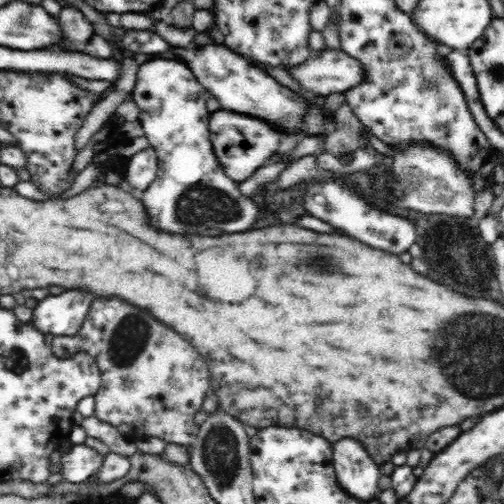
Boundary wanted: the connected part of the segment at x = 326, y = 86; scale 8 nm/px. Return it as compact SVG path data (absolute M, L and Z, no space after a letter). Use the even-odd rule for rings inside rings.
M328 49L306 59L302 64L289 68L290 76L304 89L315 96L326 97L328 94L344 93L356 86L364 78L361 64L348 53L340 49Z

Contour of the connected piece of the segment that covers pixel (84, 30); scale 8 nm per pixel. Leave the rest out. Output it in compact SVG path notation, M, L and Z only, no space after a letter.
M68 4L66 8L61 8L58 20L62 24L64 44L60 44L56 48L50 46L48 49L52 49L52 51L86 52L86 44L92 36L92 26L84 18L84 14Z

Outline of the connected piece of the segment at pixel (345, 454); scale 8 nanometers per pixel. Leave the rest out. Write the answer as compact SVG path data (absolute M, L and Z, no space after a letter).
M344 438L333 445L332 464L340 488L360 502L377 498L380 468L360 441Z

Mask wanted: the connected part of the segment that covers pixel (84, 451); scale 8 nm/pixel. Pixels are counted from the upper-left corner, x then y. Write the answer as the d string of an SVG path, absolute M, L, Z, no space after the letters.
M76 444L69 452L61 454L60 462L55 466L56 475L70 484L79 484L88 480L92 474L98 474L104 458L94 448L85 444Z

